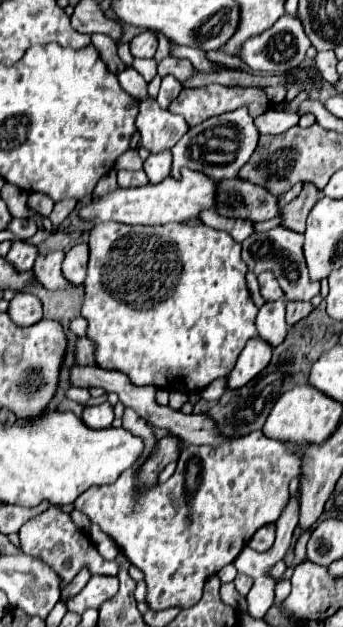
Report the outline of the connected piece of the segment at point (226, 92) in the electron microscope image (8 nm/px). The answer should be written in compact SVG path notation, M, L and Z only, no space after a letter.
M205 85L195 89L184 88L179 97L169 105L169 111L175 115L181 115L189 127L195 127L209 117L215 117L219 113L235 111L239 107L247 107L251 117L263 115L267 109L271 109L271 101L267 99L265 91L261 87L223 87L223 85Z

